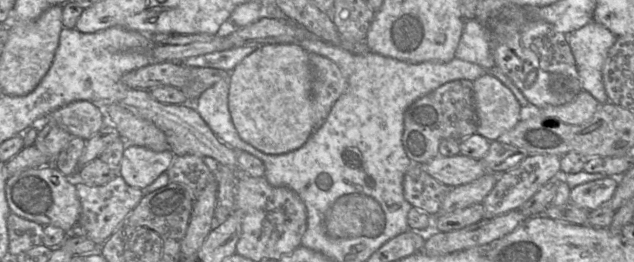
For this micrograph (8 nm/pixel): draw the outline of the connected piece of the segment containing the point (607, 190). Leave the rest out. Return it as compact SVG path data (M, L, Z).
M606 176L576 186L571 190L569 203L588 211L599 208L613 197L618 186L618 178Z

